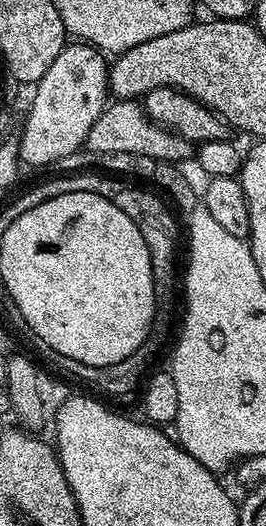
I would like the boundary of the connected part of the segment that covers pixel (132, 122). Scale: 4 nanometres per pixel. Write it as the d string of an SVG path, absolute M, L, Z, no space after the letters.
M119 99L111 102L105 111L96 117L92 129L88 129L85 146L100 153L138 153L164 163L181 164L181 159L191 158L192 144L188 139L181 139L173 131L155 123L146 115L146 108L133 99Z

